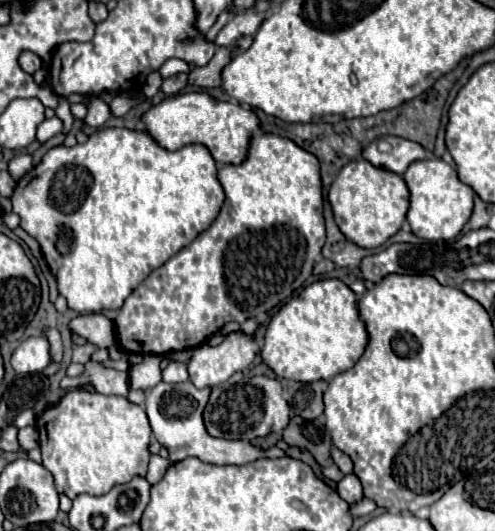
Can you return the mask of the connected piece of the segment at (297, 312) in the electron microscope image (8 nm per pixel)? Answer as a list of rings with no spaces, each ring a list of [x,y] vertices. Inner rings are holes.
[[[321,279],[305,287],[297,297],[287,301],[273,315],[265,333],[265,345],[261,349],[261,357],[277,373],[277,377],[293,379],[301,383],[319,381],[319,379],[329,381],[335,375],[351,369],[359,361],[359,357],[363,355],[367,347],[367,341],[369,341],[369,335],[367,335],[363,319],[359,317],[355,293],[341,279]]]

